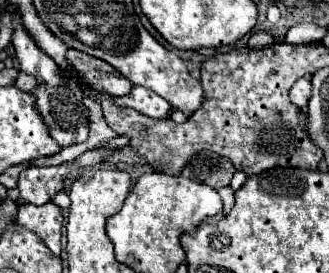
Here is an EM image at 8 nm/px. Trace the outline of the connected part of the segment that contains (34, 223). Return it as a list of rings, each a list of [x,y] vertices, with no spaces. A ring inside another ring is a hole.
[[[26,203],[26,207],[18,207],[16,225],[26,227],[26,229],[34,231],[36,235],[42,235],[42,241],[50,247],[50,251],[54,255],[60,255],[62,221],[64,221],[62,209],[54,203],[48,203],[42,207]]]

